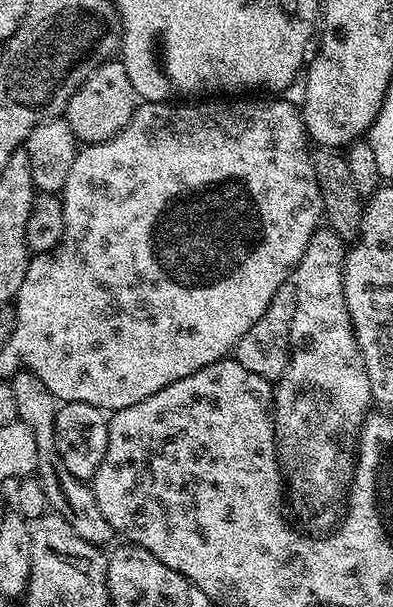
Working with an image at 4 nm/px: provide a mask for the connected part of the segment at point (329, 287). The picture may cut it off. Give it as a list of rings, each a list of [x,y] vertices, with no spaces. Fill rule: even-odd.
[[[318,227],[315,235],[311,235],[311,243],[307,243],[303,259],[299,259],[297,268],[291,274],[291,283],[295,287],[295,323],[291,323],[289,366],[273,391],[271,412],[279,460],[287,478],[287,505],[295,521],[297,516],[298,523],[305,528],[302,530],[313,535],[328,534],[343,520],[355,468],[354,452],[345,445],[351,437],[356,438],[360,434],[361,425],[374,404],[367,367],[357,346],[357,336],[347,311],[347,299],[343,295],[346,252],[346,242],[336,237],[328,227]]]

